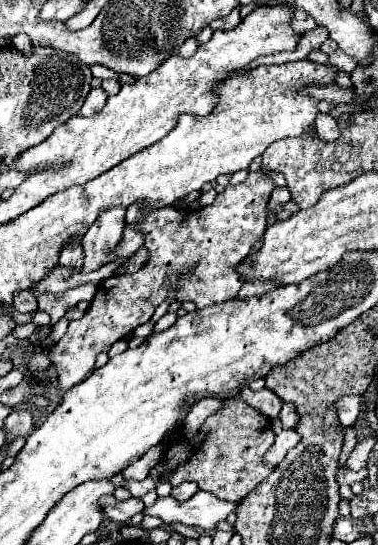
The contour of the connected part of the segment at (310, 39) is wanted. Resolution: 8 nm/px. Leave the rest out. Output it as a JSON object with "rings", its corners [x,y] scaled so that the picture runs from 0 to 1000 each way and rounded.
{"rings":[[[833,50],[828,57],[817,57],[817,61],[802,61],[802,75],[791,79],[791,86],[786,86],[786,94],[775,94],[775,97],[733,97],[733,101],[712,101],[712,105],[685,105],[680,112],[669,112],[653,127],[643,127],[643,130],[632,130],[632,134],[648,134],[648,130],[659,130],[659,127],[669,127],[669,123],[685,123],[685,119],[722,119],[722,116],[759,116],[759,112],[786,112],[786,108],[812,108],[817,105],[817,97],[828,97],[828,94],[844,94],[844,86],[849,86],[849,79],[865,72],[870,64],[865,64],[865,57],[860,57],[860,50]]]}

